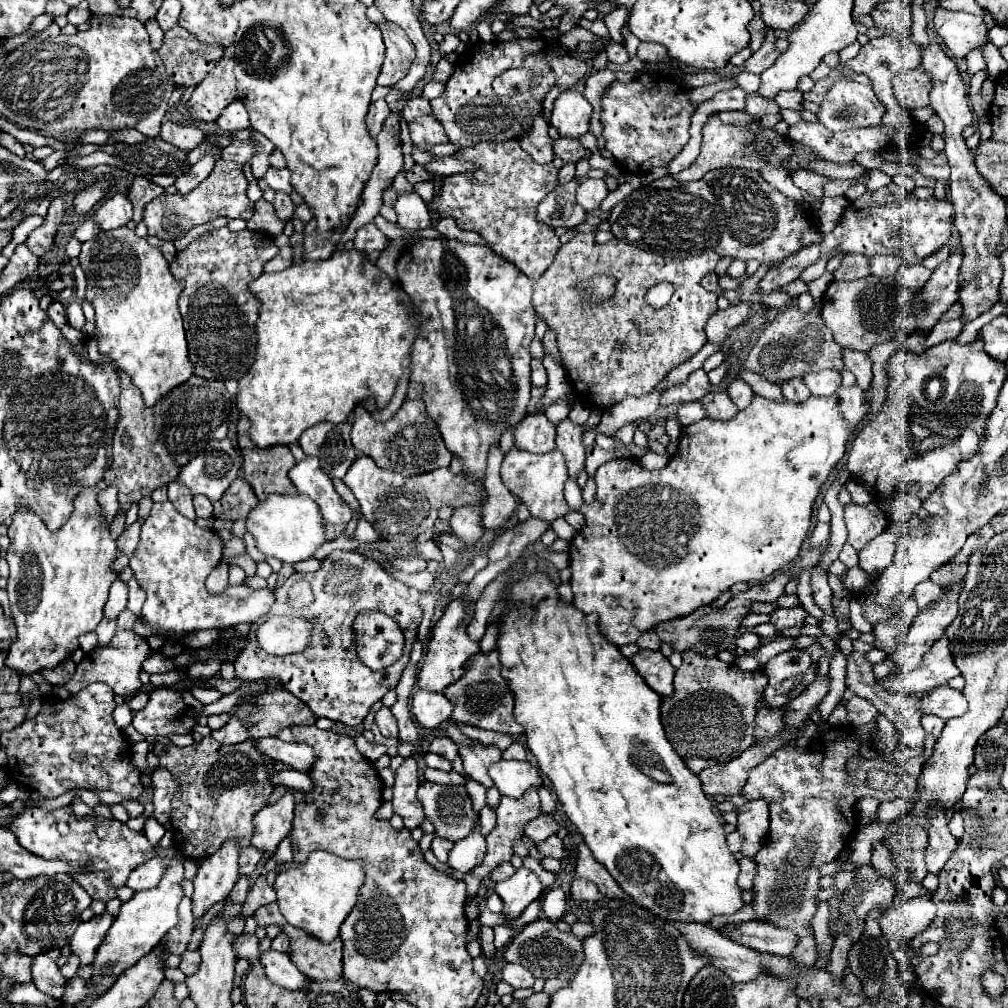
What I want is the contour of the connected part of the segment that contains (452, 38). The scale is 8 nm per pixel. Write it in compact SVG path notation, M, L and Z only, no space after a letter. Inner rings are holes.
M449 33L449 35L445 35L443 43L439 45L439 53L441 53L441 55L453 53L453 51L457 49L457 45L459 45L459 43L461 43L461 41L459 41L459 37L457 37L457 35L453 35L453 33Z

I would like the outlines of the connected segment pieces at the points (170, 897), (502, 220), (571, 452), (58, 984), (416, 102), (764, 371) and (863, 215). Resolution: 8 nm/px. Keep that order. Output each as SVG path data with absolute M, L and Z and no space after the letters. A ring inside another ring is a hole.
M175 863L173 867L169 867L169 871L165 873L165 879L161 879L161 883L155 889L139 891L133 895L133 899L129 899L127 903L121 905L121 911L115 917L115 923L111 925L111 929L107 931L107 937L103 939L101 947L97 949L95 961L91 965L95 969L91 983L95 985L99 995L105 993L117 981L117 975L121 975L125 969L135 965L143 955L147 955L151 949L155 949L159 945L159 941L163 939L163 935L171 927L177 925L177 921L179 921L177 907L183 899L183 889L181 889L183 879L185 879L183 863Z
M517 139L505 143L483 141L463 147L453 157L473 163L475 169L443 177L441 191L427 205L441 219L453 217L457 227L479 233L497 255L519 267L525 275L541 275L561 247L555 229L537 219L537 205L559 185L557 169L551 163L541 165L533 161Z
M563 419L557 425L557 449L563 453L567 461L571 479L577 479L585 466L586 451L583 449L583 433L585 429L581 425L571 423L569 419Z
M39 953L37 957L33 957L31 971L33 971L33 983L37 985L39 991L49 993L55 999L61 999L61 995L65 993L65 979L61 977L59 967L47 953Z
M411 97L403 109L403 117L407 123L415 121L417 117L423 117L423 115L429 115L431 113L431 105L425 97Z
M817 305L803 313L799 307L781 307L779 313L775 315L775 319L771 323L767 323L757 339L757 343L753 345L753 349L749 351L747 359L745 359L745 369L751 369L759 375L763 375L765 379L769 379L771 383L783 383L785 379L793 379L793 377L803 377L809 371L821 371L825 367L829 369L843 369L843 361L841 361L841 347L833 341L831 331L825 327L825 321L821 317L821 313L817 311Z
M895 183L873 193L867 191L857 201L849 203L839 225L831 233L823 235L819 243L803 247L801 251L785 257L777 267L769 269L765 277L759 281L759 293L767 295L773 289L777 291L779 287L799 279L803 269L813 265L817 259L833 253L845 255L849 251L863 255L877 255L877 253L899 255L905 265L919 263L923 257L935 253L949 241L951 227L953 227L953 205L949 201L939 201L935 197L917 199L911 193L899 189ZM945 217L948 219L944 219Z

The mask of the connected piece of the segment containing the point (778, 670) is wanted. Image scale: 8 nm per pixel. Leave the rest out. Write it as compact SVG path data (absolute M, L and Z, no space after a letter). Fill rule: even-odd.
M789 649L765 665L765 675L769 683L763 691L763 701L769 709L779 709L813 681L815 667L807 651Z

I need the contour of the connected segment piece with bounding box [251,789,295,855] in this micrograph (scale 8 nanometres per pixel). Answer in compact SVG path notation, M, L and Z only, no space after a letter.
M289 789L289 791L285 791L285 795L281 795L281 799L277 803L265 805L255 815L255 819L253 819L255 835L253 835L251 845L273 855L277 845L281 843L281 839L287 837L291 831L293 811L295 811L295 795Z

